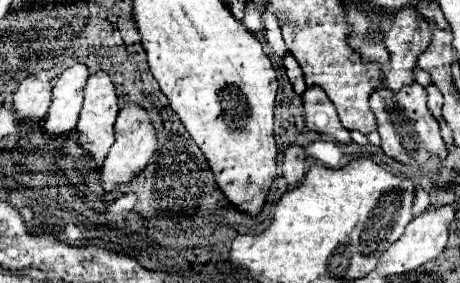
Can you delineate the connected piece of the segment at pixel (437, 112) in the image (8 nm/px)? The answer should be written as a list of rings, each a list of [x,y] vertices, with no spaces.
[[[428,86],[426,90],[428,90],[428,110],[432,110],[432,116],[436,120],[440,120],[440,116],[442,116],[442,104],[444,104],[442,94],[440,94],[440,90],[436,86]]]

